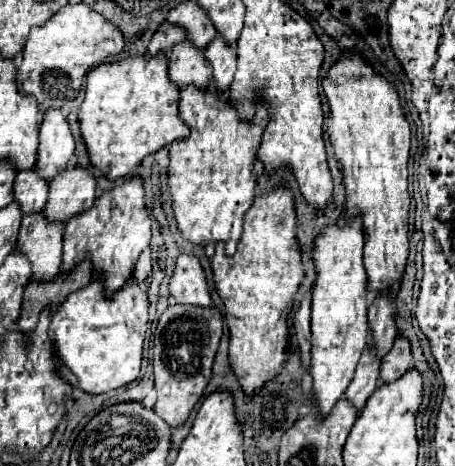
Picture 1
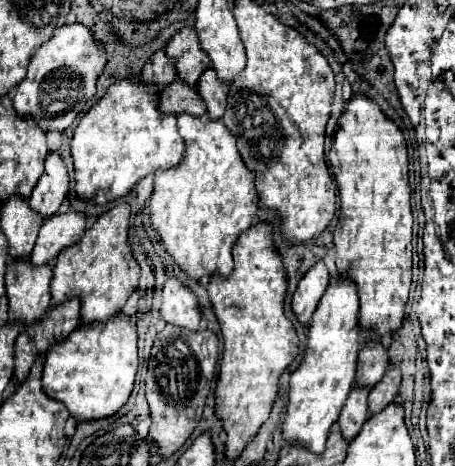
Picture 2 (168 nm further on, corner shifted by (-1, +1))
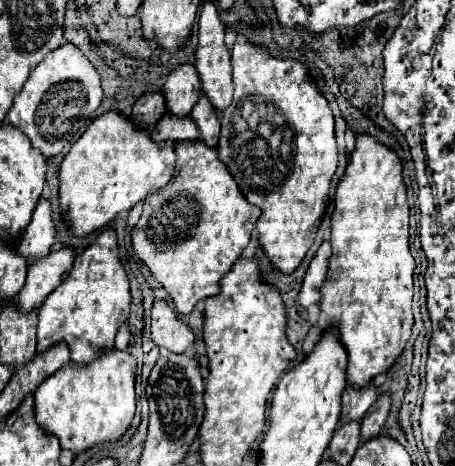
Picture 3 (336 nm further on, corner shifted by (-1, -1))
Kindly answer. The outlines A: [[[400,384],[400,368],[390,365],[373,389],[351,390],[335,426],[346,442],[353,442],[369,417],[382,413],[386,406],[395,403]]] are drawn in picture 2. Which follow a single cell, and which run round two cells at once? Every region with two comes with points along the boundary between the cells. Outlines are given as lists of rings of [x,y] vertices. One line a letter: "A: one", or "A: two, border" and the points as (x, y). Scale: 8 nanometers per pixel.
A: two, border (370, 389), (367, 395), (369, 416)

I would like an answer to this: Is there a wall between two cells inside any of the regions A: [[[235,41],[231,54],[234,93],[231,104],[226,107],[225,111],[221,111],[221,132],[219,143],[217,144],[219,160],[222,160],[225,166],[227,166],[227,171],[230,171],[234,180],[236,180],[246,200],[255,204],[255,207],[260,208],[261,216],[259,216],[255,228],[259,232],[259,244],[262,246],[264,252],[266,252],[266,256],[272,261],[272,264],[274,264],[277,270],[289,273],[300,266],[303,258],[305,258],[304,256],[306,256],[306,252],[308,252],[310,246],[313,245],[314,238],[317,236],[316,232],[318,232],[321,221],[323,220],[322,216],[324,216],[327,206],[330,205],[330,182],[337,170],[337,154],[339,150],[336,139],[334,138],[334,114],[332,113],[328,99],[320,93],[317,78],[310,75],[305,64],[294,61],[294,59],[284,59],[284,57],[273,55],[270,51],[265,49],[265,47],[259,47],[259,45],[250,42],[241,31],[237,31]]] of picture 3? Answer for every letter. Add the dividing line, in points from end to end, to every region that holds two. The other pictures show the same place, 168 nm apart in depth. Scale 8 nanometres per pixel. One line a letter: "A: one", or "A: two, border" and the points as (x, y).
A: one

